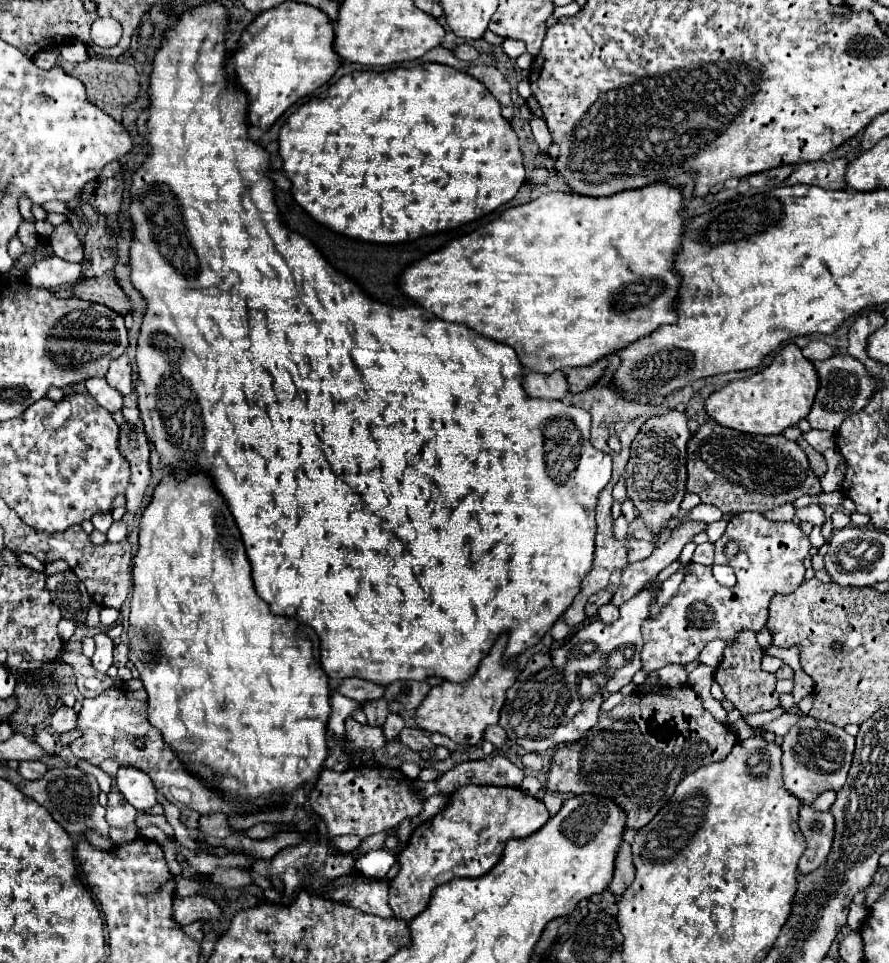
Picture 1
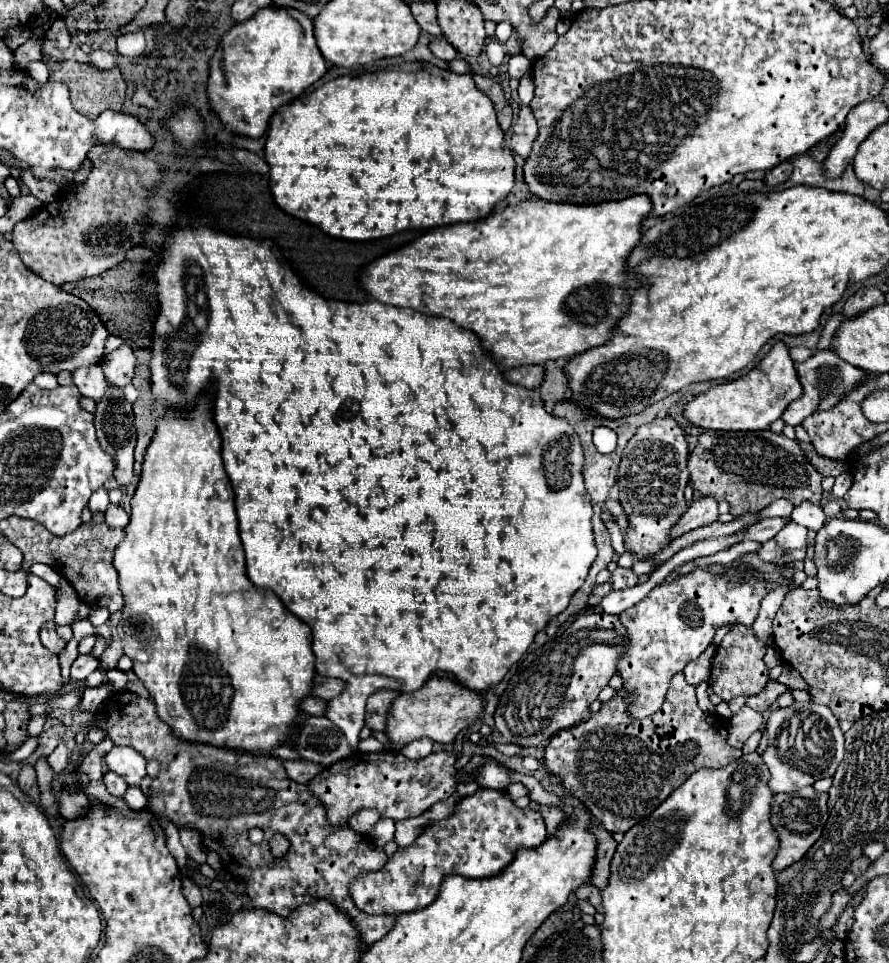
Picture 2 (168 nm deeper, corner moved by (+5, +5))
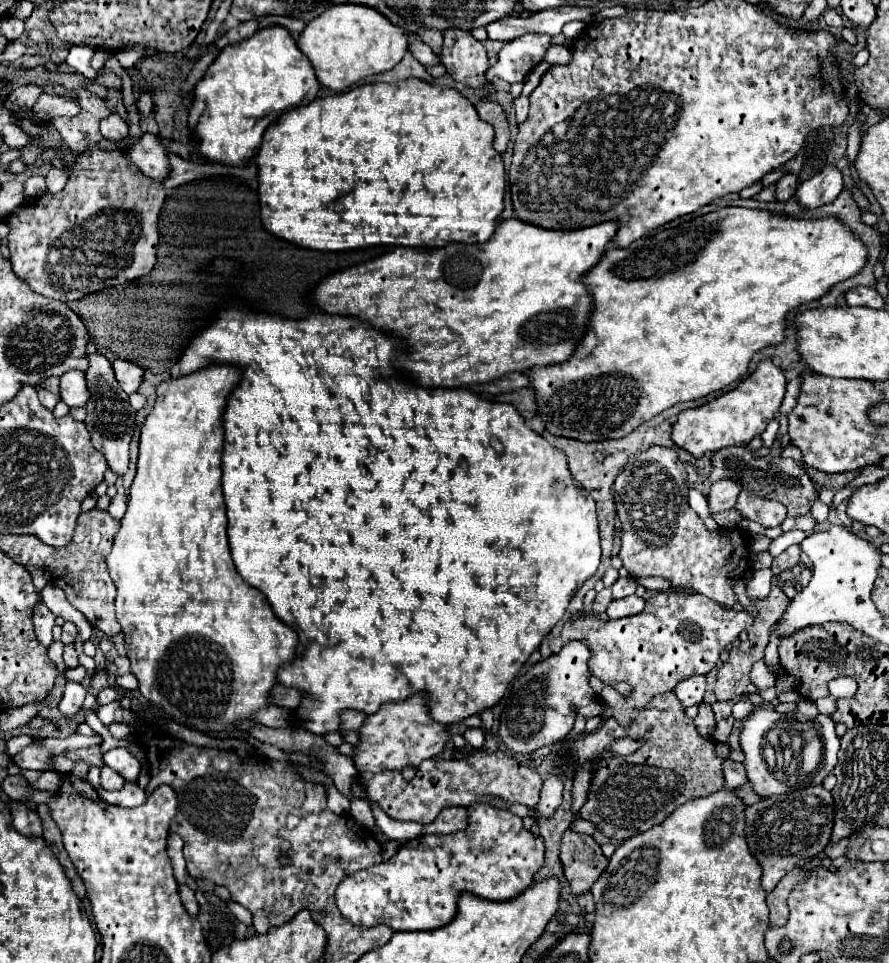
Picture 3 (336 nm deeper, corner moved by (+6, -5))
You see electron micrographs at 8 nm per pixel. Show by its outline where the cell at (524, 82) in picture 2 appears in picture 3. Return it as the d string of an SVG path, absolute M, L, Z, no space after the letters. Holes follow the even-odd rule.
M537 64L529 74L527 74L527 78L525 78L525 82L523 82L523 96L529 96L535 88L537 88L537 84L539 84L539 80L541 80L541 74L545 74L545 70L549 68L549 64Z

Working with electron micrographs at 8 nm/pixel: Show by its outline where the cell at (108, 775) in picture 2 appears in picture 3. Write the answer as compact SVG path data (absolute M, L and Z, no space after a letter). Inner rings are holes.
M107 766L101 768L101 788L113 792L113 790L121 790L123 784L125 784L125 780L123 780L117 772L113 772L113 770L107 768Z

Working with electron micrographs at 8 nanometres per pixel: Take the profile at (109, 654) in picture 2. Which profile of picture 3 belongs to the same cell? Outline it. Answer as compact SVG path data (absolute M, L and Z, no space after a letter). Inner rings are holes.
M99 670L99 672L93 676L93 680L91 680L91 688L89 688L89 692L91 692L91 694L97 694L99 690L103 690L103 688L107 688L107 686L109 686L107 670Z

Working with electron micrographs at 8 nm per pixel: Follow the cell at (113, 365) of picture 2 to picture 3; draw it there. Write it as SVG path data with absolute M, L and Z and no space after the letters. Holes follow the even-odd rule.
M117 358L117 360L113 360L113 372L115 372L115 378L123 392L127 392L127 394L137 392L139 384L143 380L143 370L137 364Z

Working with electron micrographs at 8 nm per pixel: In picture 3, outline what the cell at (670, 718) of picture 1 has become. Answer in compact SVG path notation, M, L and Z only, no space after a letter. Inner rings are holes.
M665 692L647 704L631 728L621 728L615 718L607 718L595 732L579 734L561 754L561 764L571 764L573 770L583 764L593 768L587 802L581 806L579 816L593 822L609 840L625 842L661 824L687 800L707 796L725 786L725 758L715 754L715 744L713 738L697 732L693 718L685 714L675 692ZM627 734L643 736L643 746L629 756L613 756L609 746Z

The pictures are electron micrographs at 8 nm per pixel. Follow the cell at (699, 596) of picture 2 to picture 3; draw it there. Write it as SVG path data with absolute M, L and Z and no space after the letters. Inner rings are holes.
M667 592L649 598L641 614L621 620L605 622L589 616L569 620L563 626L561 638L563 642L575 638L589 642L589 648L593 652L589 668L593 676L601 678L603 684L607 684L599 698L615 710L620 708L615 718L621 726L627 728L633 717L653 696L673 690L681 680L687 680L693 674L707 674L711 668L715 668L721 652L727 650L743 630L749 630L753 622L755 616L751 612L725 608L705 598L703 594ZM617 682L627 682L631 686L631 694L625 698L613 686L609 686Z

